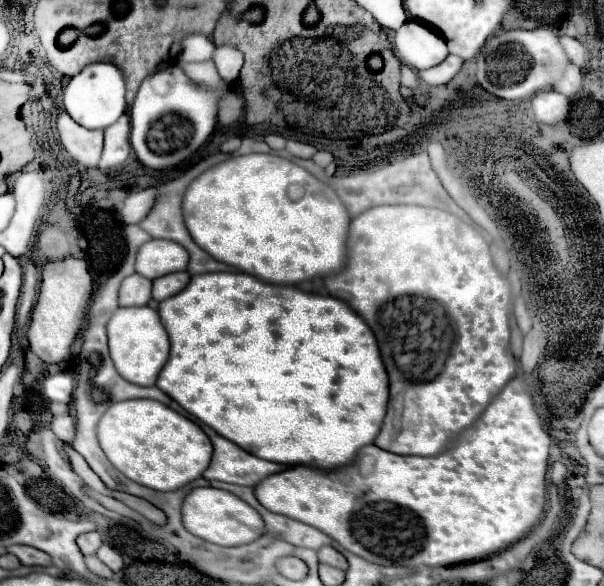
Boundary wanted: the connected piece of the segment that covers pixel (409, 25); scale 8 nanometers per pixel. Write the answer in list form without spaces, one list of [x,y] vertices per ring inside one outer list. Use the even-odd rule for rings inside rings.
[[[406,21],[396,31],[394,53],[400,63],[414,69],[428,69],[442,63],[448,55],[446,41],[420,21]]]

